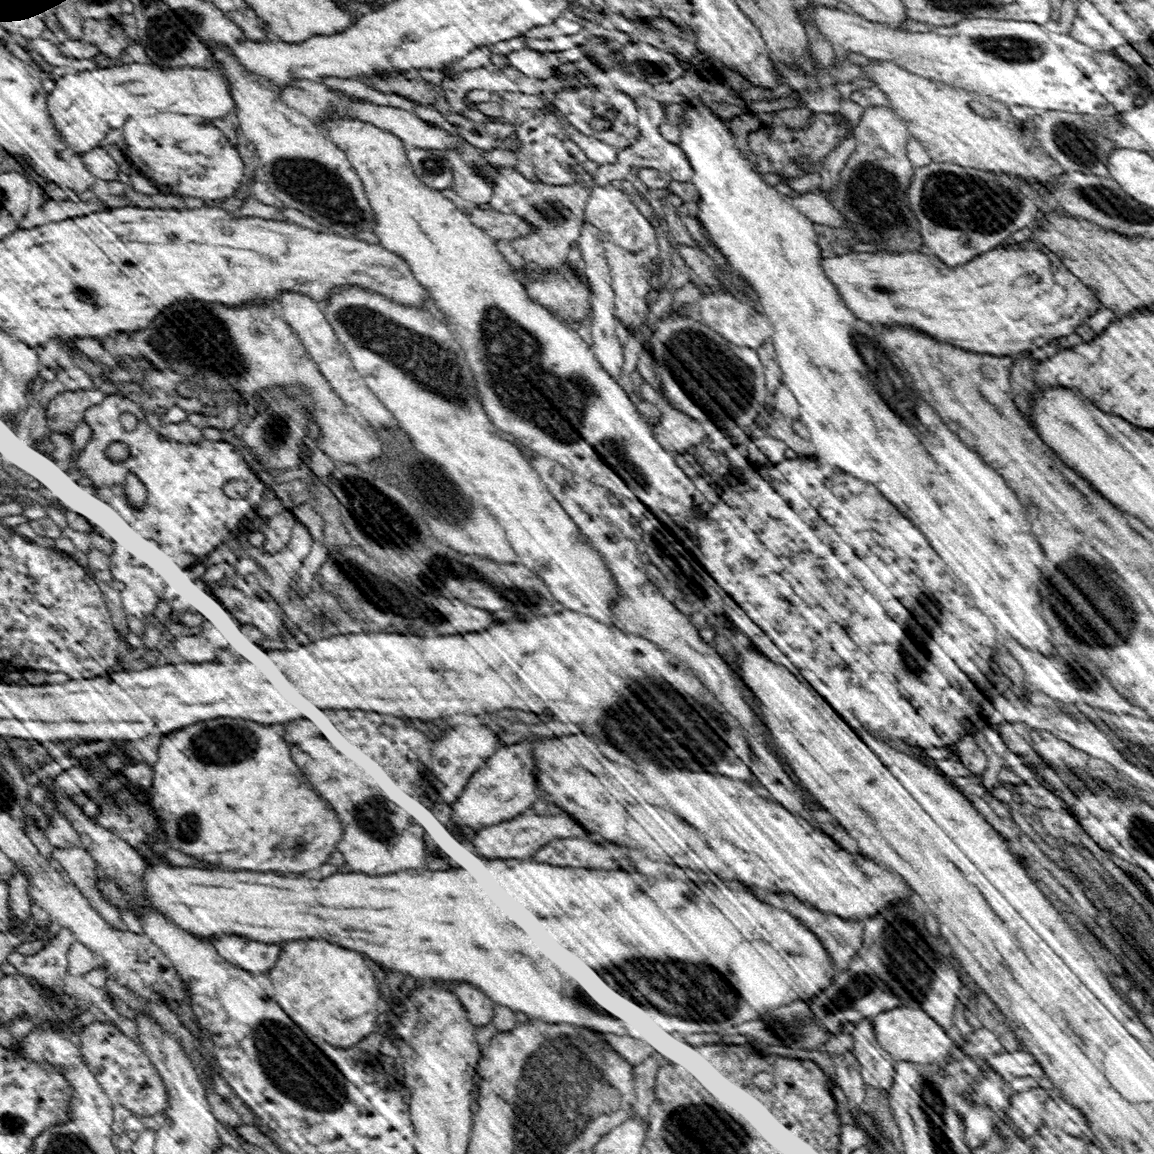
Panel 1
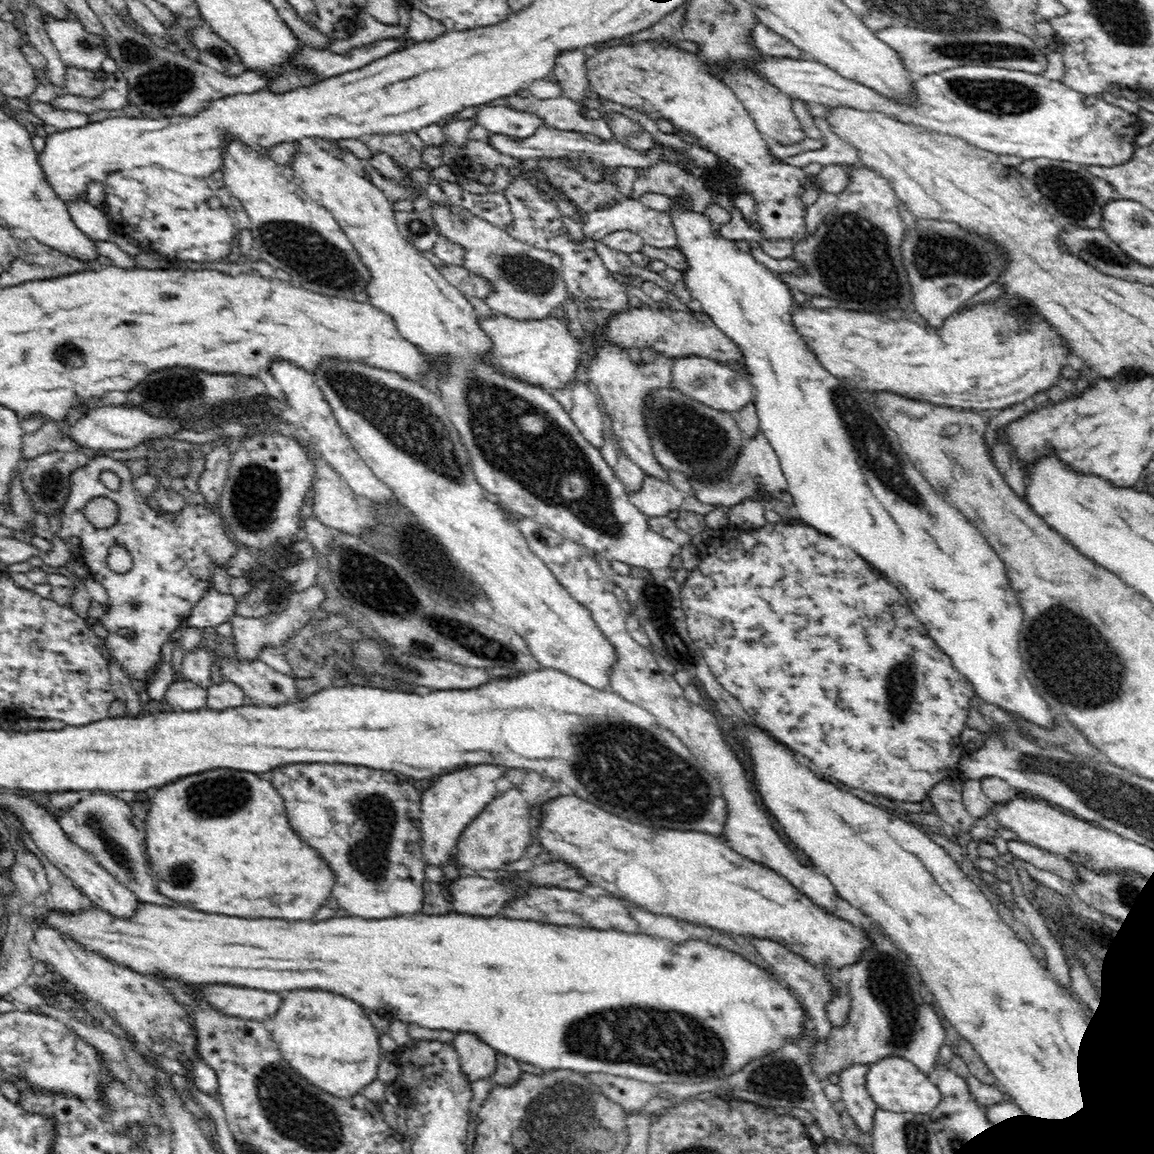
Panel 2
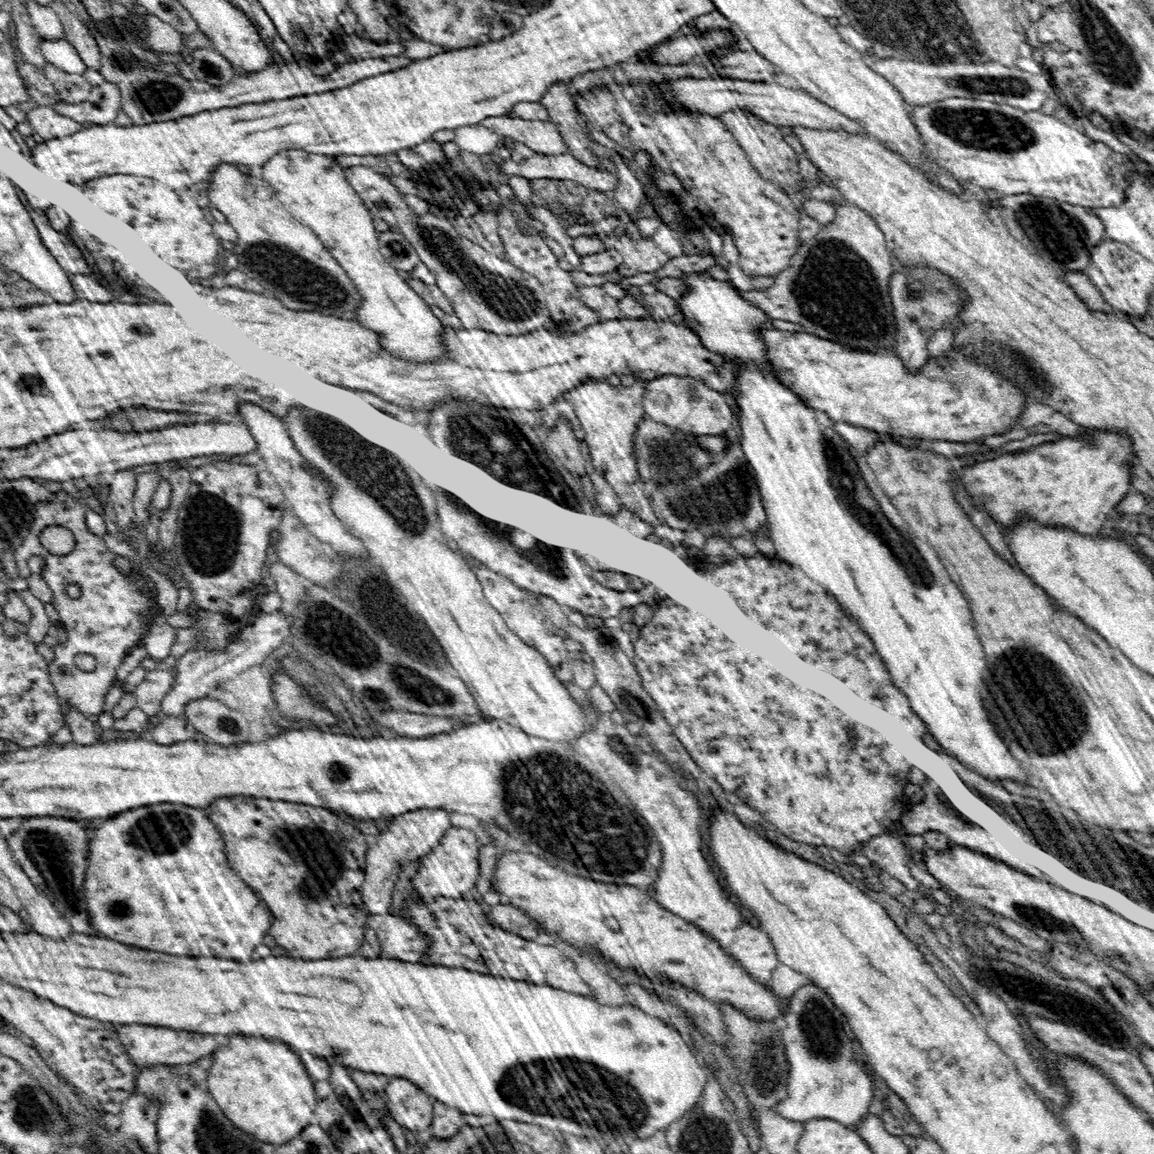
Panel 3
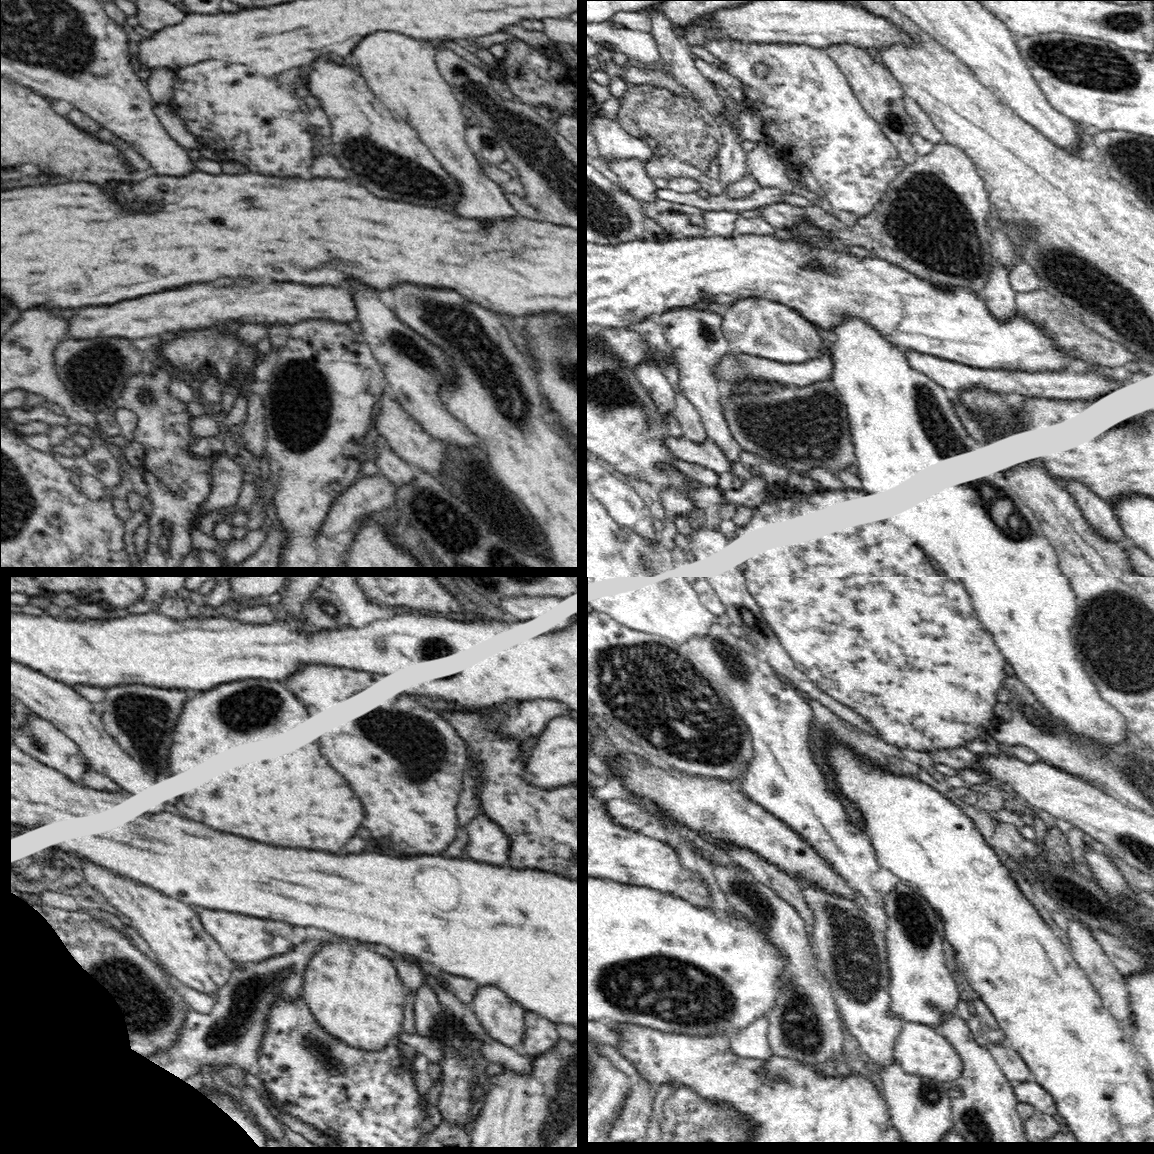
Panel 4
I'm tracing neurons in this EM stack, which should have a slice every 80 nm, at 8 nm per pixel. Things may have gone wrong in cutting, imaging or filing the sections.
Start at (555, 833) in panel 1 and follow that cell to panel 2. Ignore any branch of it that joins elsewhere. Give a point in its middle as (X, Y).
(487, 897)

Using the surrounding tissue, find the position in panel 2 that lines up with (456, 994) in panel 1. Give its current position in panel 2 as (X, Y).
(467, 1045)

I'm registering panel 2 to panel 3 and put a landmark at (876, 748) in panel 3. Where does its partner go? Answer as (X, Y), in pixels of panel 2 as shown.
(913, 688)

